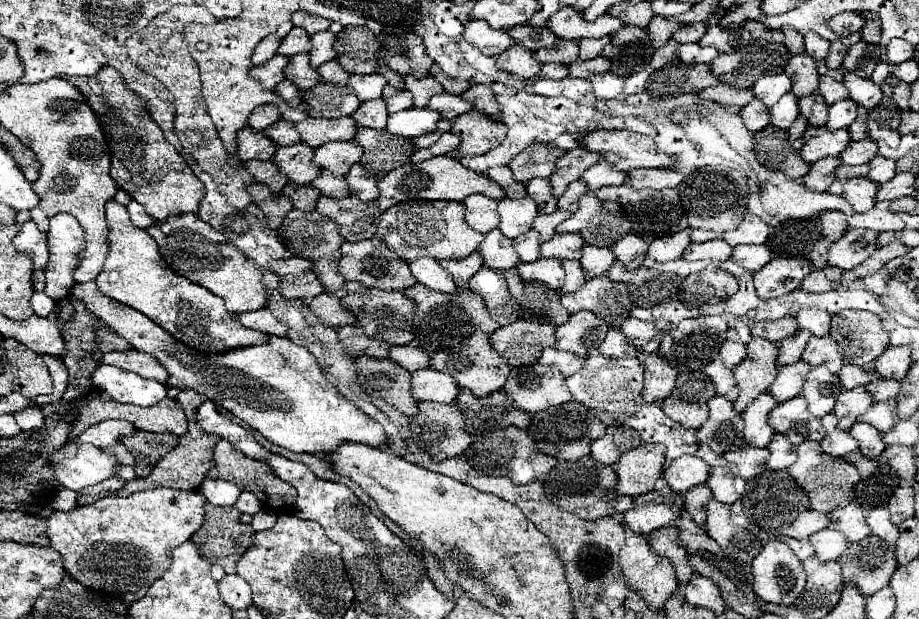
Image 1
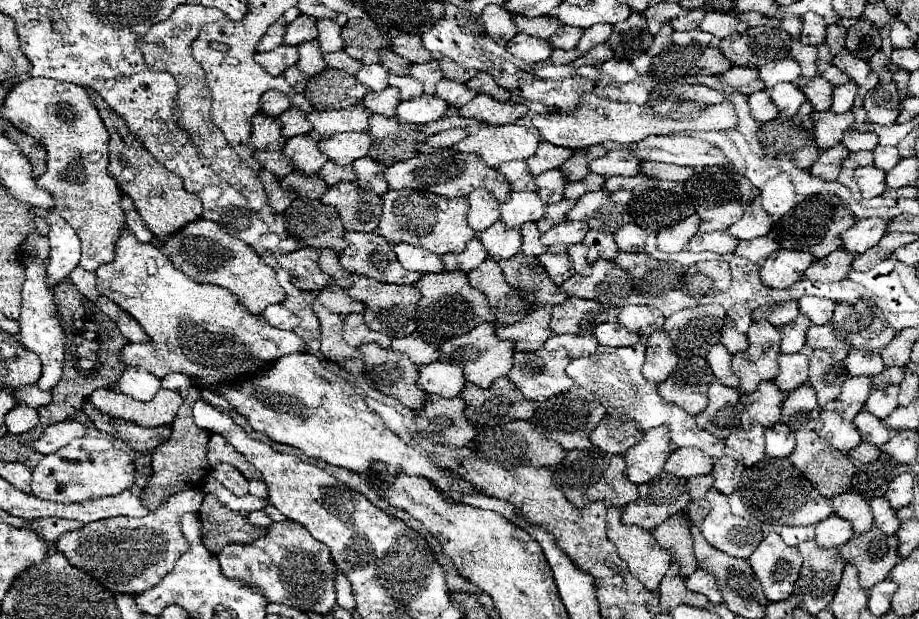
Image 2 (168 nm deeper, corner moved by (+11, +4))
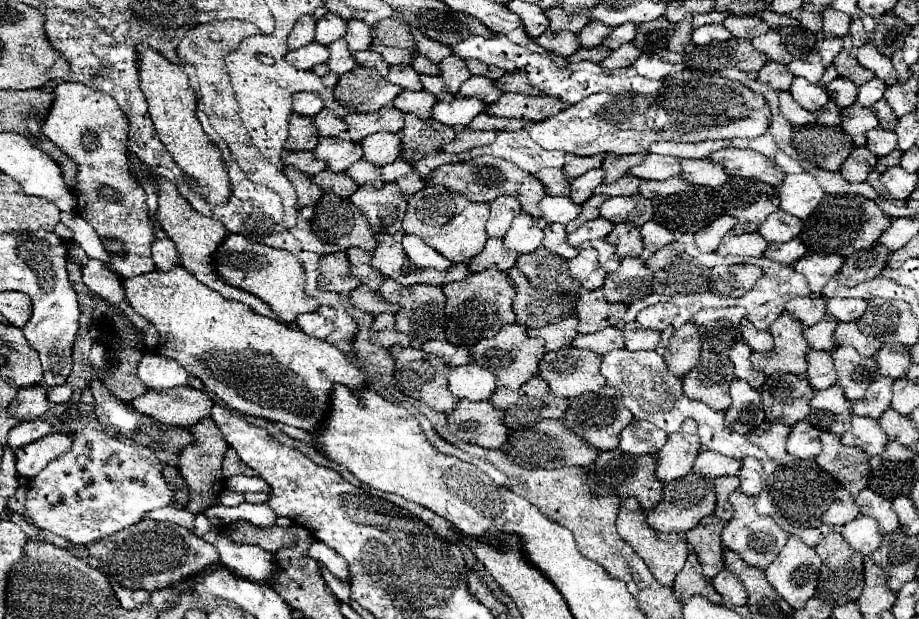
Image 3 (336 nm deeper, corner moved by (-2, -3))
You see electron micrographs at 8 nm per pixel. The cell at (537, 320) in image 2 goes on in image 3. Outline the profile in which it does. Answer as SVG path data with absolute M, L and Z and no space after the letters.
M568 316L568 318L560 320L560 322L546 324L542 328L532 328L530 336L544 338L546 340L546 350L560 350L560 348L572 344L574 336L578 334L576 324L578 324L576 316Z

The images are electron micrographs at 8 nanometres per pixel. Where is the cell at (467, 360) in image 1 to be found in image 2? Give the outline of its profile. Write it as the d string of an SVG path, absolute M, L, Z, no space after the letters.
M481 323L475 329L471 329L467 335L455 337L445 341L439 347L439 359L441 361L451 361L453 365L459 365L463 369L465 381L487 389L495 379L503 377L509 373L513 365L513 345L511 341L501 341L495 337L495 325L493 323Z

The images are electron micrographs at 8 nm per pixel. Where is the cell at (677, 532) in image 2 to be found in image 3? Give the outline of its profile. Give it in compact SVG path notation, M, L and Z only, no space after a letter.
M716 514L706 516L696 528L686 532L686 540L692 548L696 548L704 576L714 578L724 568L724 552L720 532L726 522L720 522Z

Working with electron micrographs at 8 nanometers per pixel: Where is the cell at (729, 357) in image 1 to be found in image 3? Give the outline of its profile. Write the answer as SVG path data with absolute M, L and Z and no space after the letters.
M744 324L742 326L742 336L744 336L744 342L754 352L770 352L774 348L772 334L768 330L756 330L752 324Z

